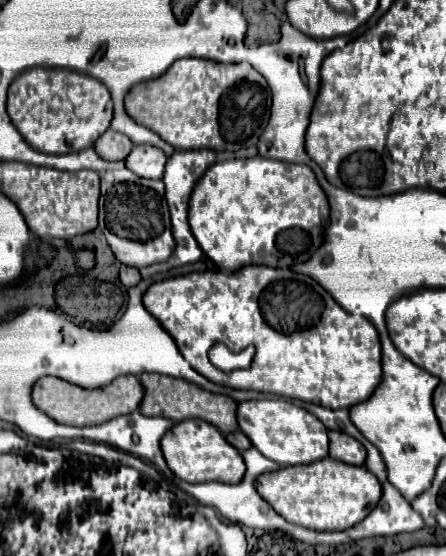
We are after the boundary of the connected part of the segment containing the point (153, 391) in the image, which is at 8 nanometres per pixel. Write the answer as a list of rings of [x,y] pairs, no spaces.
[[[141,374],[139,380],[145,388],[145,396],[143,396],[139,410],[145,416],[163,416],[163,418],[169,418],[173,422],[197,418],[197,420],[205,420],[205,422],[213,424],[223,434],[231,434],[239,428],[239,424],[237,424],[237,402],[229,396],[207,392],[197,384],[191,384],[191,382],[181,380],[181,378],[165,376],[165,374]]]

